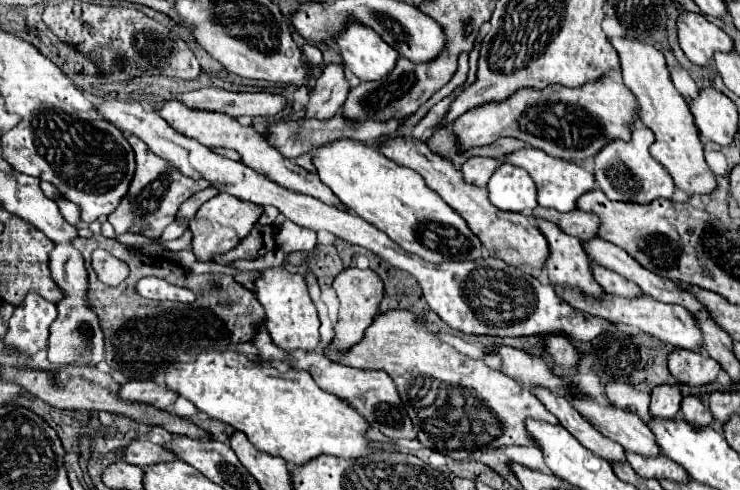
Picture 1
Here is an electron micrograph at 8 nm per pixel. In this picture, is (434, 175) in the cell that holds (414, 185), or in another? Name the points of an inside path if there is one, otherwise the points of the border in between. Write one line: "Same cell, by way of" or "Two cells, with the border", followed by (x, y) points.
Two cells, with the border (380, 150), (393, 162), (418, 172), (423, 177), (423, 180), (425, 180), (425, 184), (439, 194), (453, 210), (459, 212), (465, 221)

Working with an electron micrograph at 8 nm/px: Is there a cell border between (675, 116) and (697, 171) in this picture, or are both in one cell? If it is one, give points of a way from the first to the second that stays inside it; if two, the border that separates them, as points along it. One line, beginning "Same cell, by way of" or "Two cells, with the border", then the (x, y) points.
Same cell, by way of (695, 164)

